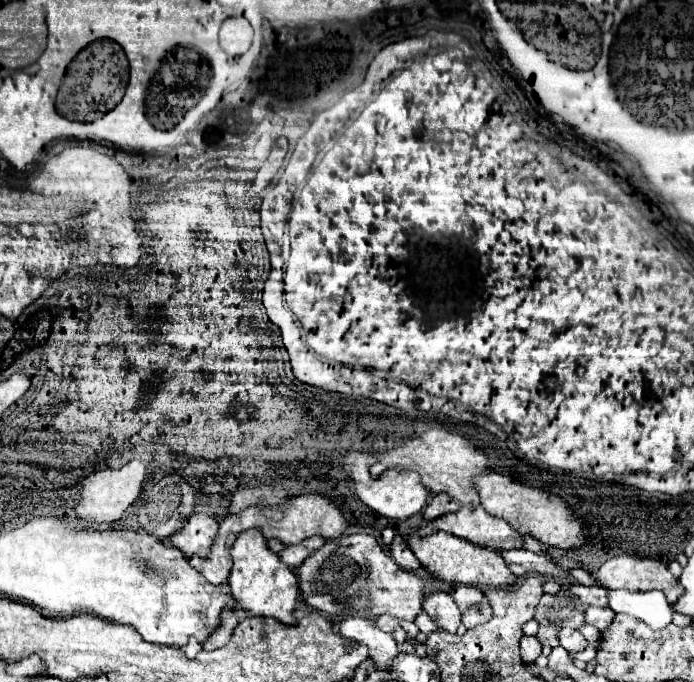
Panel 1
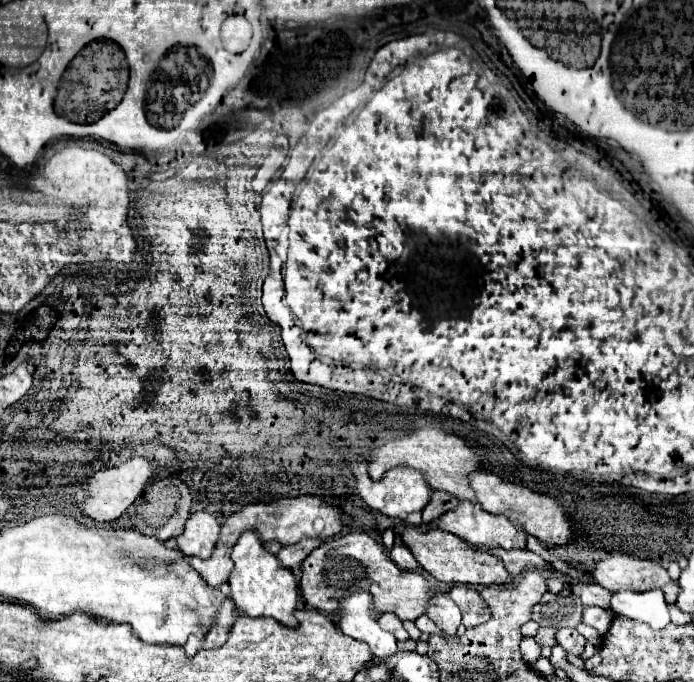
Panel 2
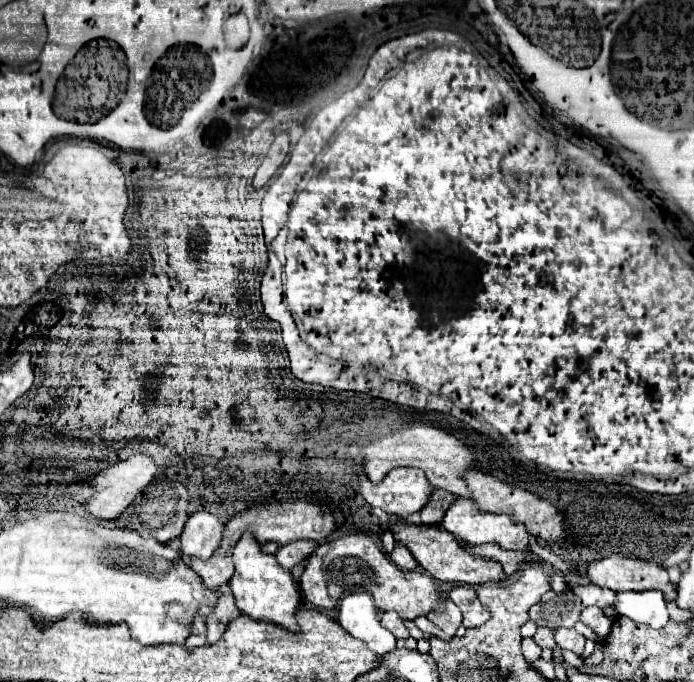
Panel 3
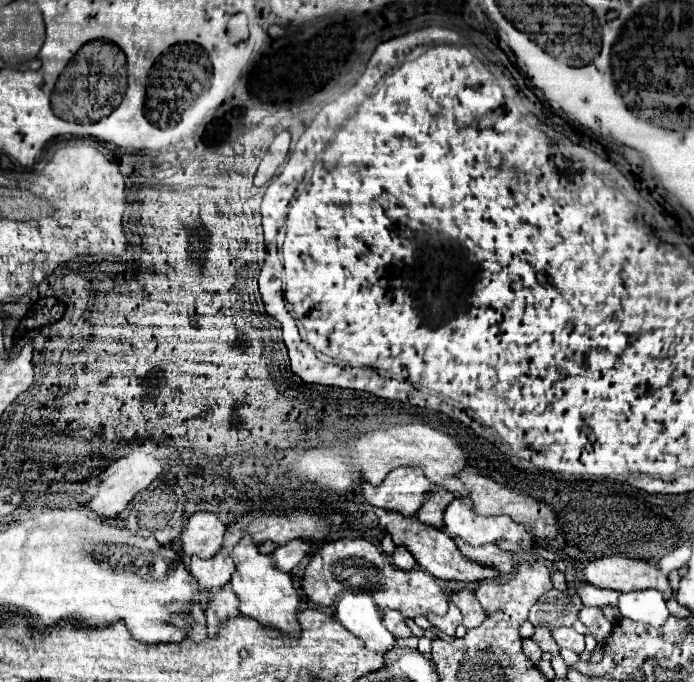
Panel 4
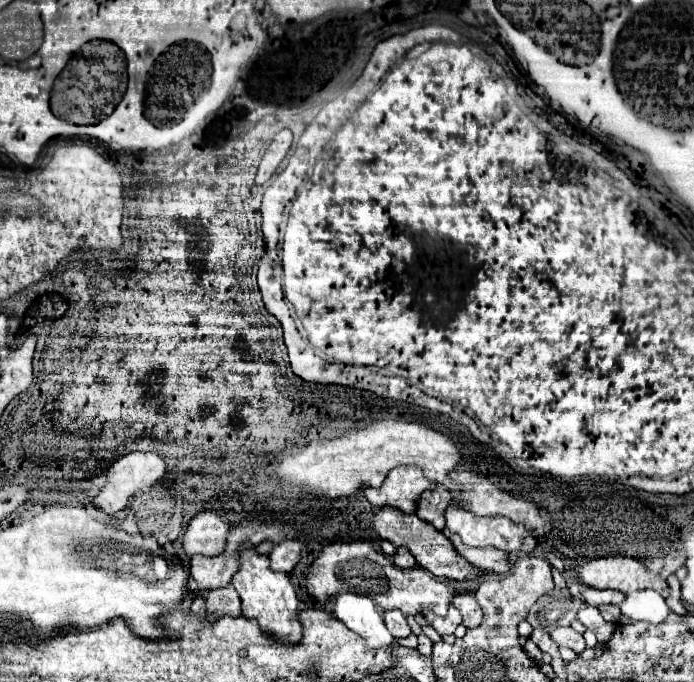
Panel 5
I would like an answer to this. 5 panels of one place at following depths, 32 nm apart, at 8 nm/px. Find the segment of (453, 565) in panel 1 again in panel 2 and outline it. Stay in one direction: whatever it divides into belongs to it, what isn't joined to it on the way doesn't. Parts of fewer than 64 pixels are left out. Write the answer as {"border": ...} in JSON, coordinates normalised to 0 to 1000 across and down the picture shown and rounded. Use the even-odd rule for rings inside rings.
{"border":[[[585,774],[573,783],[579,795],[591,804],[591,809],[599,815],[602,827],[620,839],[628,850],[637,853],[657,853],[657,856],[680,856],[680,859],[697,859],[697,856],[726,856],[735,853],[732,839],[726,836],[726,827],[715,821],[709,812],[700,809],[686,809],[683,801],[671,798],[660,786],[651,786],[640,777],[620,777],[608,780],[605,774]]]}

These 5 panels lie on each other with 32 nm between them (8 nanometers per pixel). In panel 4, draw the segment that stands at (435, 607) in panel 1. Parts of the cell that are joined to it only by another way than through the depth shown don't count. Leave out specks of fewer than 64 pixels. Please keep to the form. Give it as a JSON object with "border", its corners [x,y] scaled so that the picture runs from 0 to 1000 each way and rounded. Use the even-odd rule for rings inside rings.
{"border":[[[648,883],[648,891],[646,891],[646,900],[643,903],[628,903],[628,900],[614,900],[614,906],[620,909],[620,915],[628,921],[628,924],[634,924],[634,927],[640,927],[640,930],[646,930],[646,933],[654,933],[654,924],[666,915],[666,900],[663,900],[663,894]]]}

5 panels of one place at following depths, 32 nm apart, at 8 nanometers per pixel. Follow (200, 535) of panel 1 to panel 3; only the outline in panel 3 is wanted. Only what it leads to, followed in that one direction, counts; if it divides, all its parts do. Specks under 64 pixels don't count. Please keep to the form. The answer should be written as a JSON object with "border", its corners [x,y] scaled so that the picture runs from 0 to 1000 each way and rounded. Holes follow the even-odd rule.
{"border":[[[280,751],[259,786],[262,809],[271,815],[300,818],[305,815],[320,795],[323,768],[303,751]]]}

